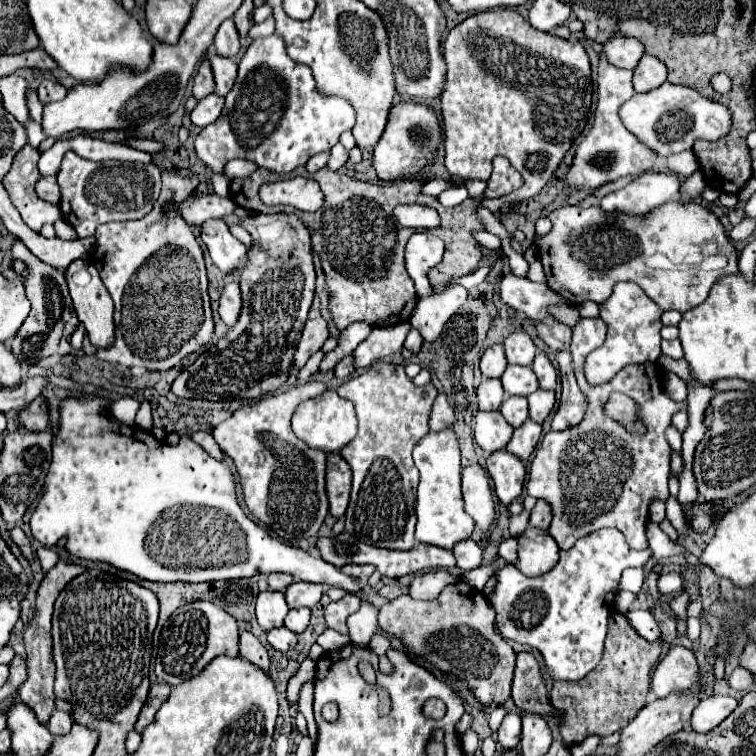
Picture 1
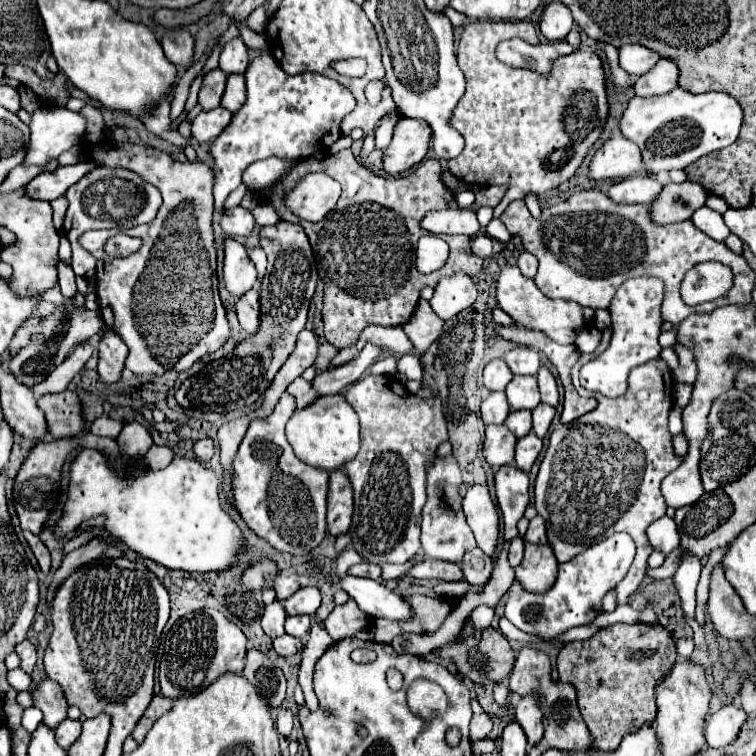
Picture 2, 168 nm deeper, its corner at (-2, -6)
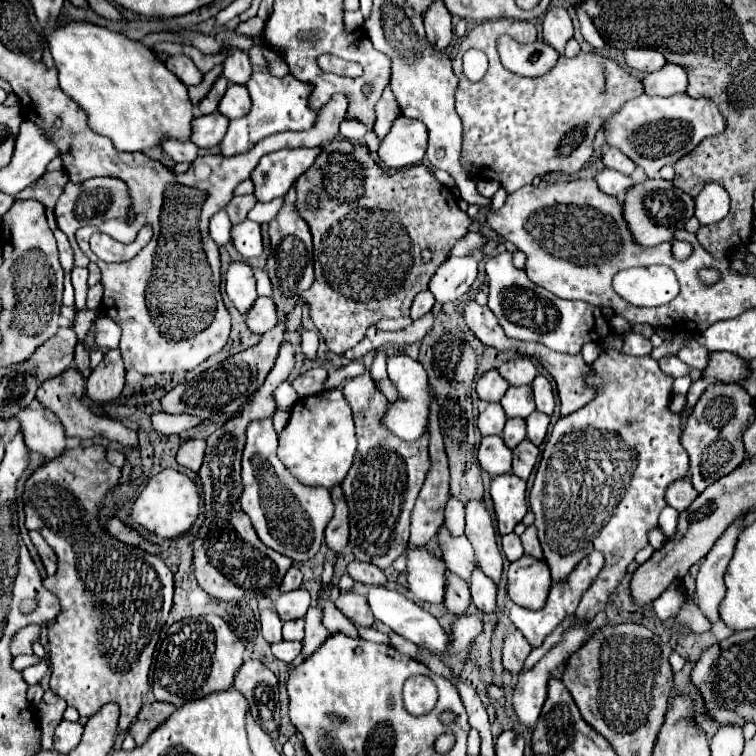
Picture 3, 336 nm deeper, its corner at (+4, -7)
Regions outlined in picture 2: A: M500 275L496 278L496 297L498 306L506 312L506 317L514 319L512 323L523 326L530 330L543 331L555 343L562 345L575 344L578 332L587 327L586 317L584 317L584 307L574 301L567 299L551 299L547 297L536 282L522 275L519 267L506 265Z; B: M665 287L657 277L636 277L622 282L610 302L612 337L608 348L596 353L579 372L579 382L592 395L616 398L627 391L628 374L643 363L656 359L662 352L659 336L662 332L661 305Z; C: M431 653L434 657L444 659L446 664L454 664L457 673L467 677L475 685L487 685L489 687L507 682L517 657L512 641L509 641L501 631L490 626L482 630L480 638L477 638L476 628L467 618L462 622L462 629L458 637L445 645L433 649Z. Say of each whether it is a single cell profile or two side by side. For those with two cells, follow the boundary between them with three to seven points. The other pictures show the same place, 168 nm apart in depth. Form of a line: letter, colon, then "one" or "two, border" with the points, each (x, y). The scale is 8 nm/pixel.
A: one
B: one
C: one

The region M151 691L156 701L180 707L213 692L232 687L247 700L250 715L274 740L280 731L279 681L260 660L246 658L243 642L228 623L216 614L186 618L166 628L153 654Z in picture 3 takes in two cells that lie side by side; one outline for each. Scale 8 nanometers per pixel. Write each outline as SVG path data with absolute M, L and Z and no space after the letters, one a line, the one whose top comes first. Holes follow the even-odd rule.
M216 614L186 618L166 628L153 654L151 691L156 701L180 707L213 692L228 690L246 660L245 646Z
M246 658L231 686L244 696L250 715L274 740L280 731L278 679L268 665Z

